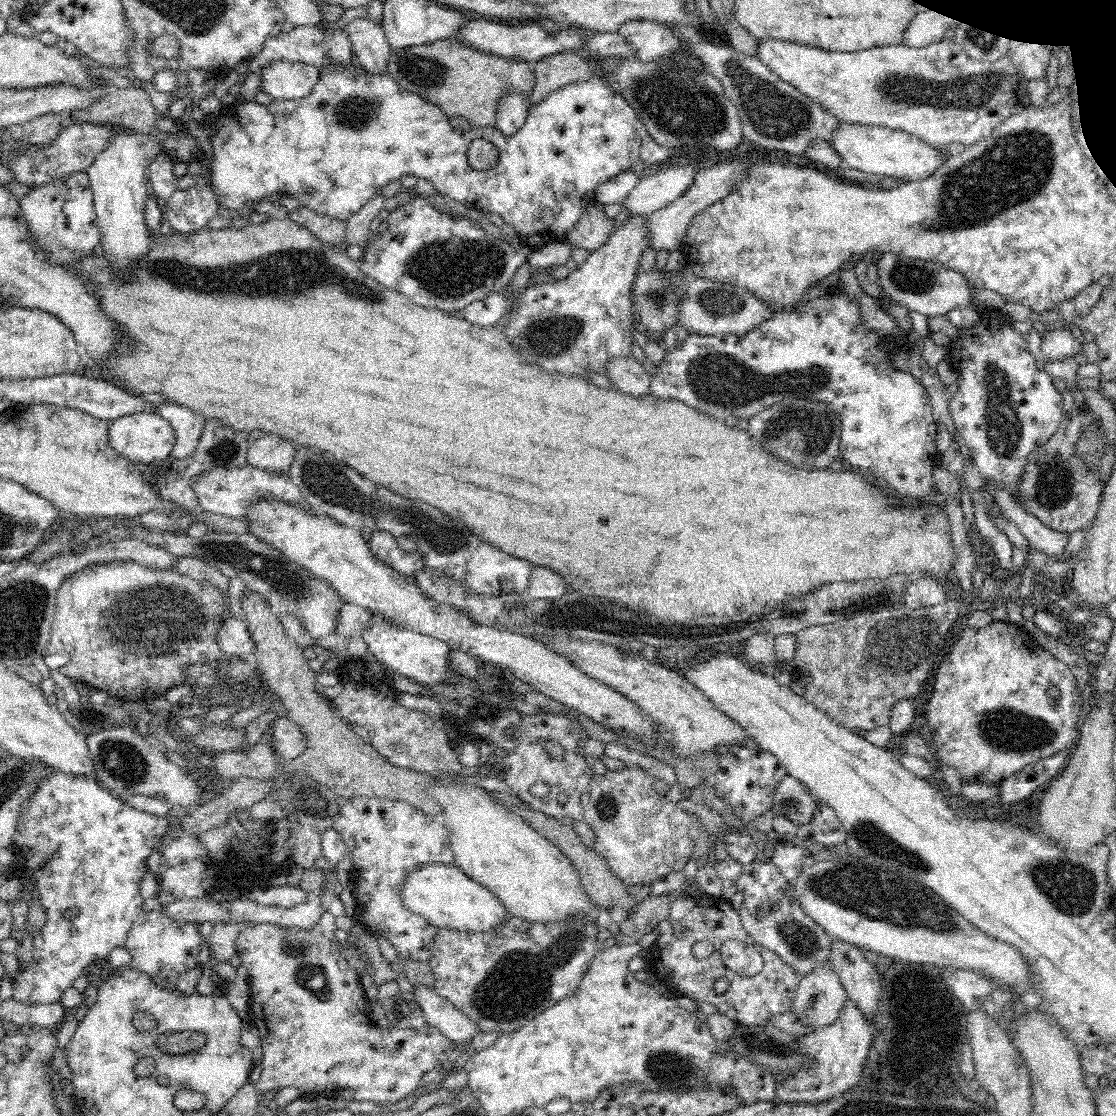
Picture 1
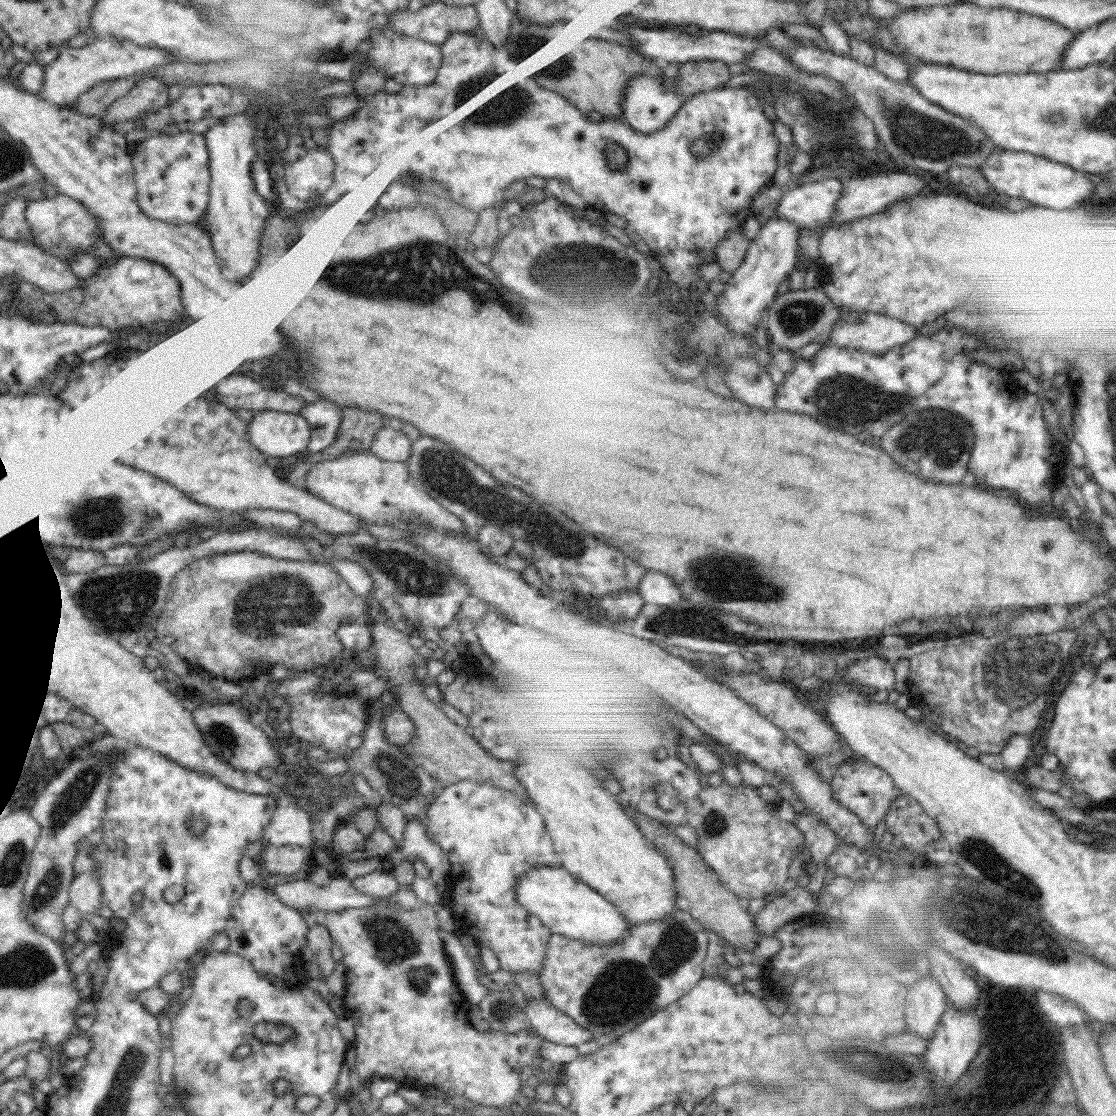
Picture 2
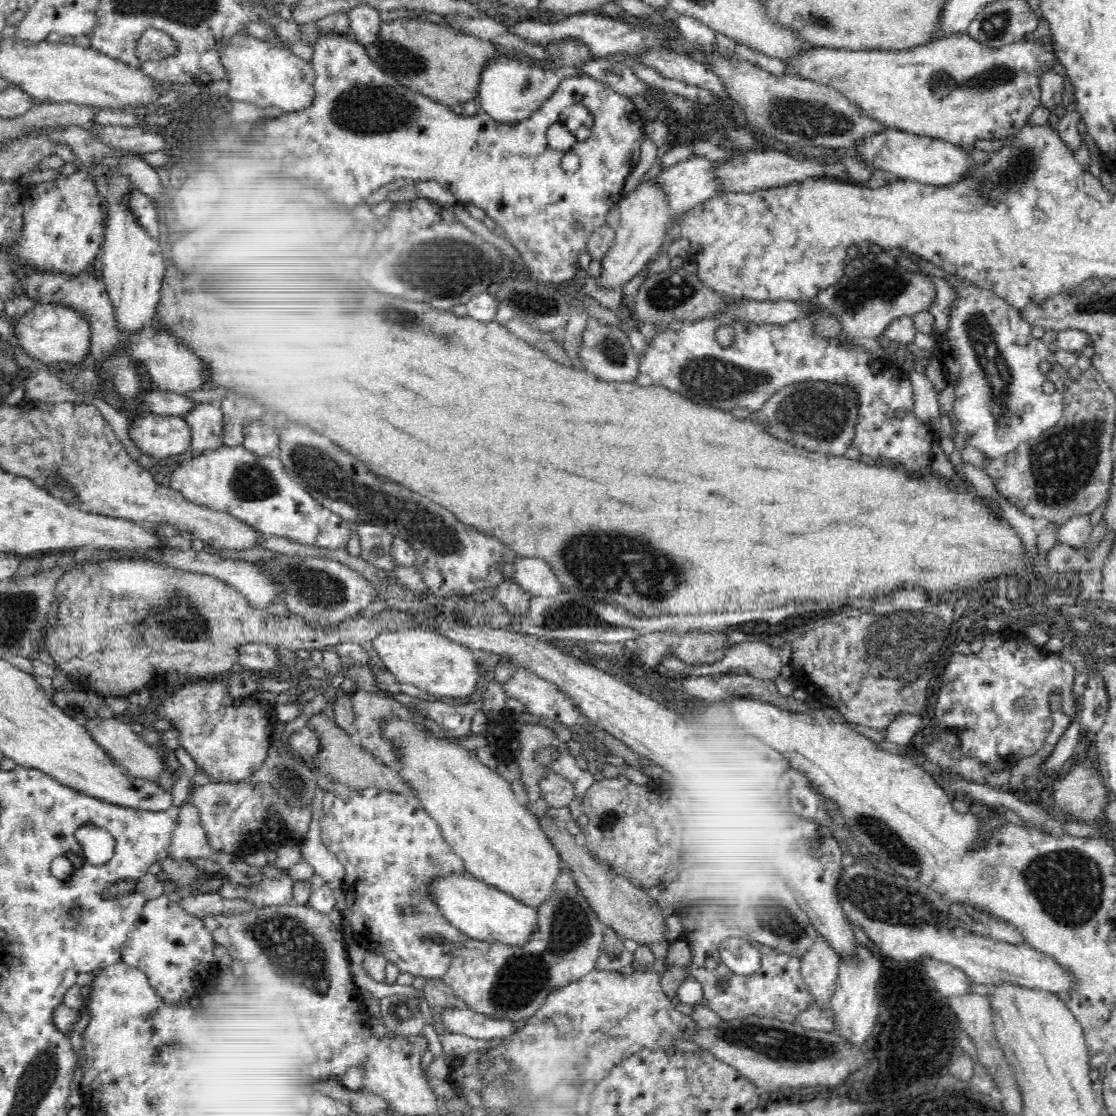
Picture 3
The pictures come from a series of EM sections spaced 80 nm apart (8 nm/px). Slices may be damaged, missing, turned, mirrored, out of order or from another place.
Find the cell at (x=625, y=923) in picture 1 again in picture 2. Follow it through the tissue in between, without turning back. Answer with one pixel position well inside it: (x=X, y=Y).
(x=799, y=902)

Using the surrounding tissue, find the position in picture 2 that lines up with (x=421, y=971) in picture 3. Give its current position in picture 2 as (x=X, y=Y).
(x=522, y=972)

